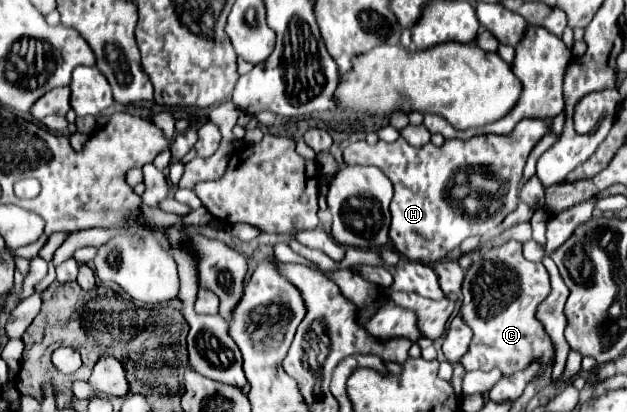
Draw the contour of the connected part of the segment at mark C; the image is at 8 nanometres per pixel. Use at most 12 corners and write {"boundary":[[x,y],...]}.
{"boundary":[[520,242],[474,254],[466,372],[540,378],[556,348],[536,320],[550,280]]}

